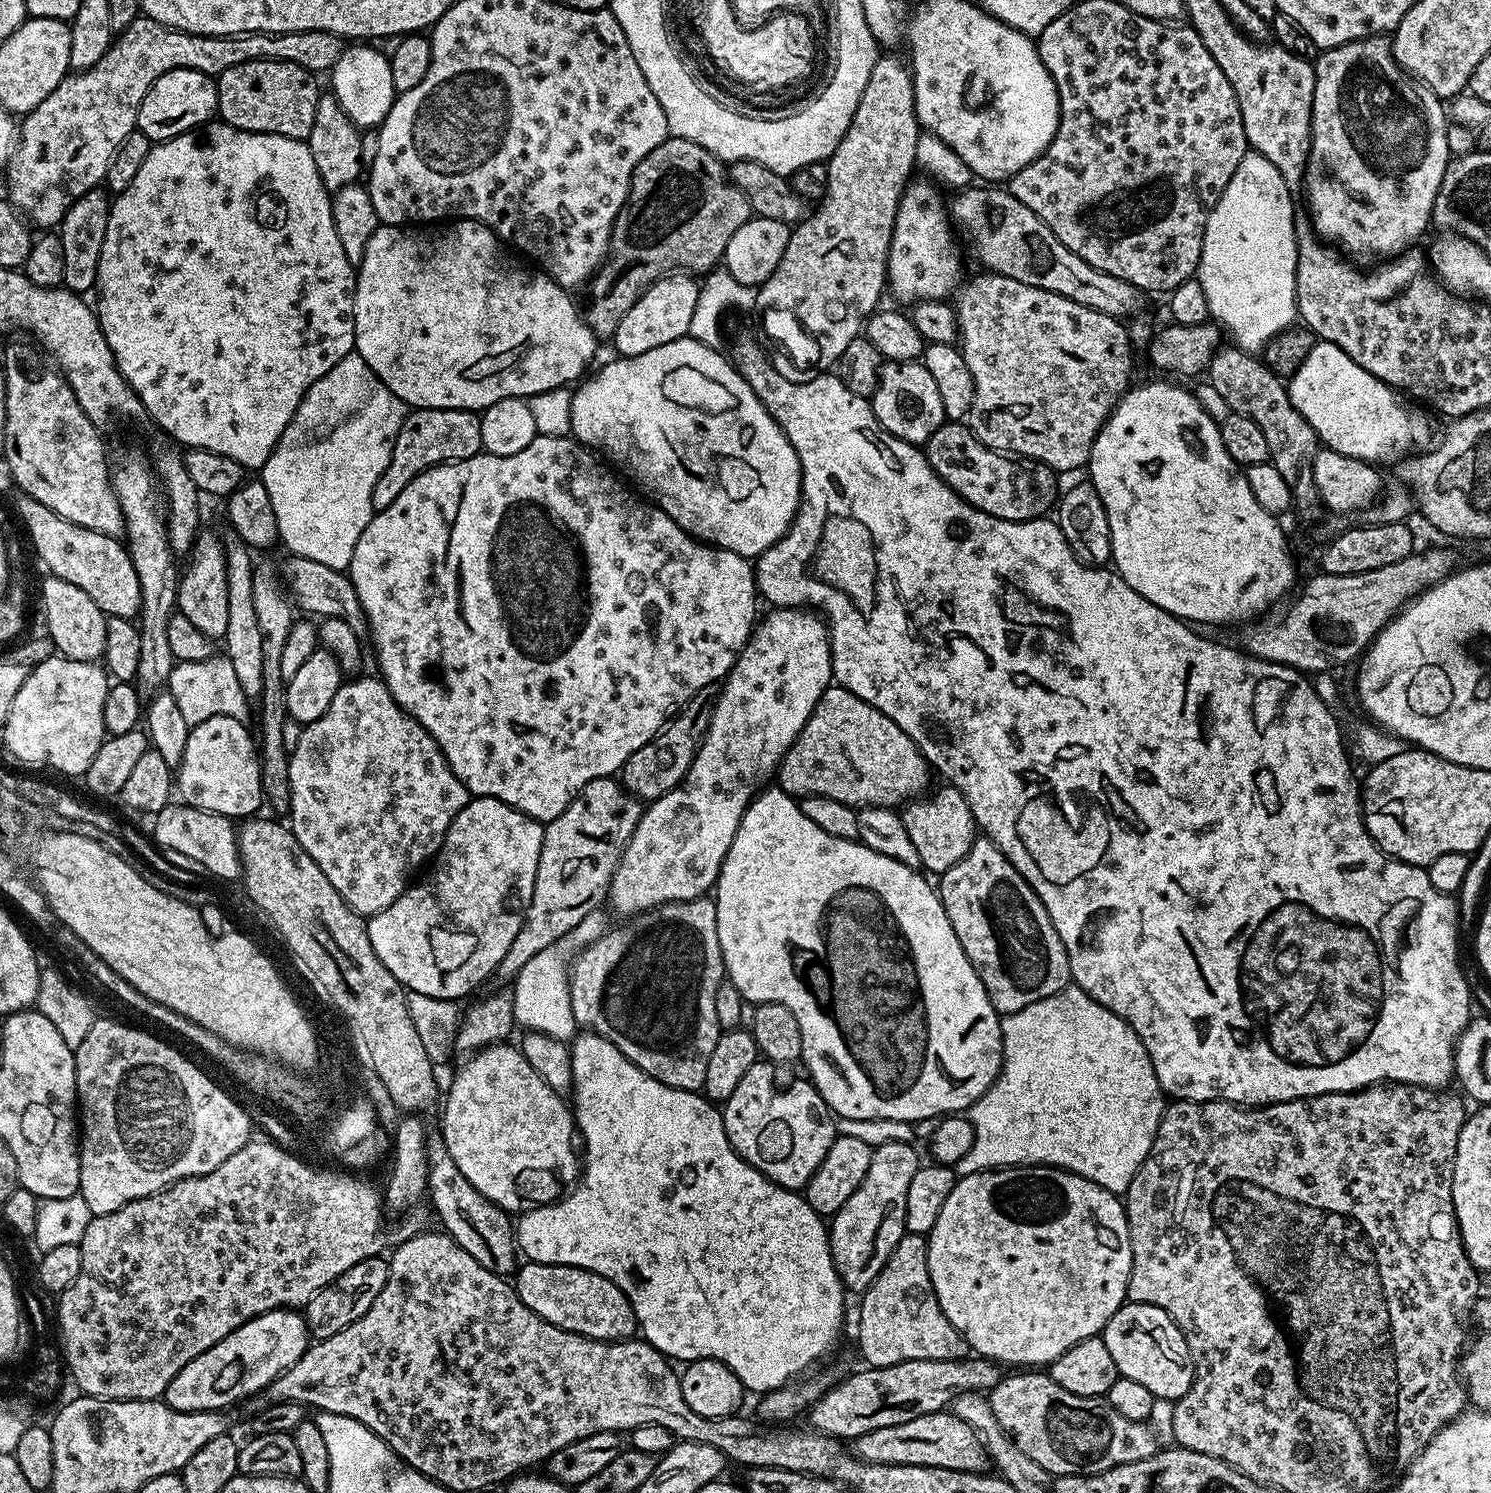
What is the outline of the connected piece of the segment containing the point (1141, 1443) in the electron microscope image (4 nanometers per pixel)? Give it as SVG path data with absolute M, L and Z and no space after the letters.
M1020 1370L1017 1376L1005 1375L987 1393L986 1399L994 1418L1002 1426L1002 1430L1008 1433L1026 1454L1026 1458L1034 1458L1042 1470L1046 1470L1053 1477L1057 1476L1093 1476L1099 1472L1110 1470L1119 1464L1138 1462L1142 1458L1150 1458L1158 1451L1158 1437L1145 1421L1122 1418L1118 1410L1114 1410L1108 1404L1107 1399L1098 1396L1079 1396L1070 1394L1070 1390L1062 1390L1058 1382L1054 1382L1051 1375L1044 1376L1040 1370Z

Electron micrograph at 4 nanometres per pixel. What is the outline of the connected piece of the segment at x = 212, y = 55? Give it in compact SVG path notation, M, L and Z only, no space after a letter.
M141 14L113 39L110 50L106 50L106 54L102 54L102 58L98 58L94 66L84 72L73 71L65 76L63 82L35 110L23 117L20 124L20 144L16 147L14 159L7 165L7 199L12 207L23 213L37 229L55 229L66 210L70 210L70 206L76 201L76 197L86 194L103 181L110 158L114 158L118 146L122 146L122 138L126 138L126 134L136 128L142 98L146 98L150 86L154 86L154 82L158 82L158 78L162 78L162 74L170 70L193 68L215 78L230 66L263 58L289 60L308 72L321 74L320 72L327 73L336 65L341 51L341 37L329 32L257 32L242 36L195 36L189 32L180 32L177 28L168 28L165 24L154 22L149 16Z

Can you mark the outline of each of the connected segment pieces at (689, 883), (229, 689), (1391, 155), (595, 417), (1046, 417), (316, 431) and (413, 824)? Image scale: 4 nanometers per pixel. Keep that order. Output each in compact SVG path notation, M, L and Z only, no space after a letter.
M773 607L771 611L765 620L763 617L755 625L743 652L723 681L710 726L690 770L678 786L645 807L634 834L624 848L616 872L612 875L612 884L608 887L611 911L616 911L620 918L631 918L663 904L698 900L713 891L745 810L758 789L767 785L771 776L773 779L780 759L799 738L802 726L806 726L822 694L833 683L832 642L827 623L815 611L803 607Z
M214 654L209 660L202 662L177 662L172 668L172 676L166 685L174 702L186 714L186 722L191 726L198 722L206 722L206 718L229 716L247 721L250 698L242 690L234 666L230 666L227 655Z
M1384 34L1346 42L1337 48L1323 49L1315 57L1314 63L1316 66L1316 85L1314 86L1314 102L1312 103L1312 145L1308 151L1308 164L1304 167L1304 183L1302 185L1302 193L1304 192L1305 198L1308 199L1309 214L1307 213L1307 215L1310 217L1312 230L1321 241L1331 242L1343 249L1345 253L1353 252L1356 256L1395 258L1405 250L1411 249L1415 245L1412 243L1427 228L1430 228L1434 198L1442 186L1442 178L1450 163L1450 153L1447 146L1447 130L1450 120L1446 115L1445 101L1436 96L1421 80L1416 79L1415 76L1409 76L1400 67L1400 63L1392 57L1389 37Z
M687 335L681 340L666 342L666 346L654 346L654 350L646 350L646 354L615 358L616 360L610 361L605 368L598 369L596 373L593 371L579 385L581 388L577 387L573 391L571 435L585 448L615 465L651 503L662 509L683 532L688 532L701 542L725 548L739 556L755 558L761 556L770 546L778 543L788 533L789 528L792 527L792 521L796 519L796 512L800 509L800 463L794 446L788 440L788 435L780 429L779 422L768 413L766 406L758 398L758 394L750 390L750 386L744 381L736 365L722 353L723 351L706 346Z
M983 274L965 283L959 289L954 300L956 318L960 323L958 347L966 358L966 366L970 370L970 378L974 378L974 402L966 421L973 434L984 445L1001 454L1011 454L1013 457L1029 456L1032 460L1041 460L1043 467L1063 474L1071 468L1083 469L1088 462L1088 455L1096 441L1096 435L1108 421L1108 416L1116 409L1116 403L1123 398L1130 387L1128 375L1132 372L1132 344L1128 341L1128 332L1121 321L1114 316L1098 314L1098 310L1090 310L1062 294L1054 294L1050 290L1042 290L1034 286L1026 286L1014 278L1006 278L999 274Z
M355 350L347 352L329 372L322 374L322 378L318 378L318 382L314 382L314 386L310 386L310 390L302 398L294 418L290 418L282 438L278 438L270 458L264 463L262 469L262 475L264 475L262 483L266 486L266 494L270 494L270 506L274 506L274 518L278 522L279 543L281 545L284 543L289 548L287 551L291 555L311 558L313 562L334 566L334 570L339 572L348 569L354 558L354 546L358 546L358 538L362 538L362 530L366 530L366 526L374 515L372 510L374 482L378 482L378 478L382 478L382 470L386 470L386 466L390 466L394 438L398 438L398 430L402 430L402 422L407 418L409 411L409 405L404 404L402 398L398 398L398 394L394 394L388 389L386 382L382 382L378 378L378 374L374 374L374 370L370 370L370 366L366 366L366 362Z
M375 675L374 677L363 676L349 679L352 680L349 684L348 681L341 683L338 694L334 694L334 702L330 702L326 714L322 714L322 718L305 724L299 729L298 746L288 758L288 777L290 778L288 812L290 817L292 816L290 827L292 833L296 835L297 842L302 846L302 850L306 850L306 854L310 854L310 858L314 858L314 862L318 862L318 870L322 870L322 874L330 878L330 886L334 886L334 890L342 894L342 898L359 916L371 918L377 912L386 910L386 906L390 906L402 895L404 889L410 884L408 875L415 868L422 867L423 869L435 857L436 851L446 838L446 830L450 830L450 822L454 822L458 810L468 805L470 793L468 787L456 777L454 770L450 770L438 742L434 742L432 735L413 716L402 711L398 702L394 702L393 689L386 687L383 679Z

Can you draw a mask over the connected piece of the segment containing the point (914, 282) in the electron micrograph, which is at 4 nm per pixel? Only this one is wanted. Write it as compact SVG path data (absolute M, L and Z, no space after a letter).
M913 179L904 189L888 251L886 288L890 296L892 292L893 298L901 300L905 306L911 306L918 300L944 300L962 284L960 248L956 245L957 233L950 219L949 205L940 197L941 189L935 183L924 180Z

